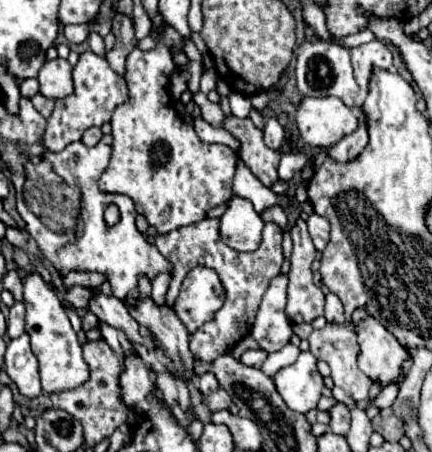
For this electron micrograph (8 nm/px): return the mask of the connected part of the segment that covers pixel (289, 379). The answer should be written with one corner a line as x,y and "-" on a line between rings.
303,351
299,359
283,367
275,377
275,387
287,407
299,413
317,409
317,401
323,391
323,377
317,371
317,357
311,351

